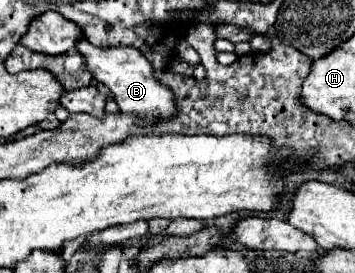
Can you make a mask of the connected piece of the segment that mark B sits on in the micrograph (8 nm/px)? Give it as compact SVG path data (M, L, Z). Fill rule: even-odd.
M86 37L76 41L76 49L86 59L86 67L94 75L94 79L98 83L104 83L114 93L114 101L118 103L122 113L138 113L140 117L144 117L144 123L154 123L158 119L166 119L176 113L176 105L174 105L174 97L170 89L164 89L154 79L152 65L146 61L146 57L138 49L124 47L124 45L104 49L104 47L92 45Z

